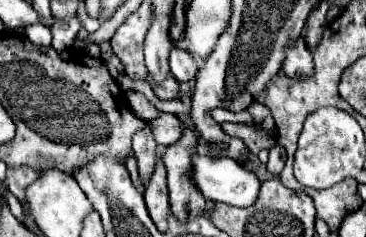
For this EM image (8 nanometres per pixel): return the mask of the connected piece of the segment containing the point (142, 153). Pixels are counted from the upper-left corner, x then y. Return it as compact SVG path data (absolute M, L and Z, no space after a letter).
M148 123L144 129L134 133L132 151L138 161L138 177L142 185L146 185L154 173L154 163L156 163L156 153L158 153L158 143L154 141L152 129L148 129Z

